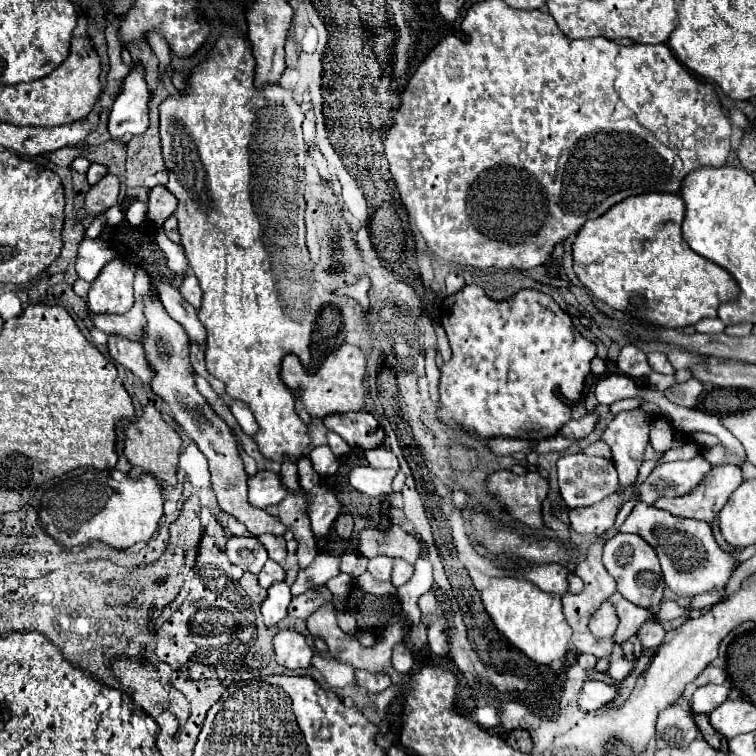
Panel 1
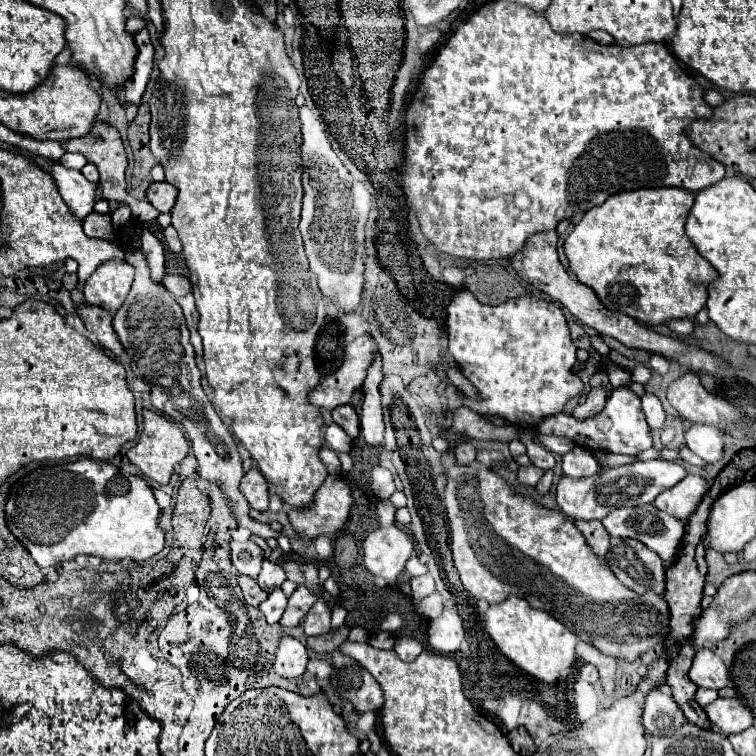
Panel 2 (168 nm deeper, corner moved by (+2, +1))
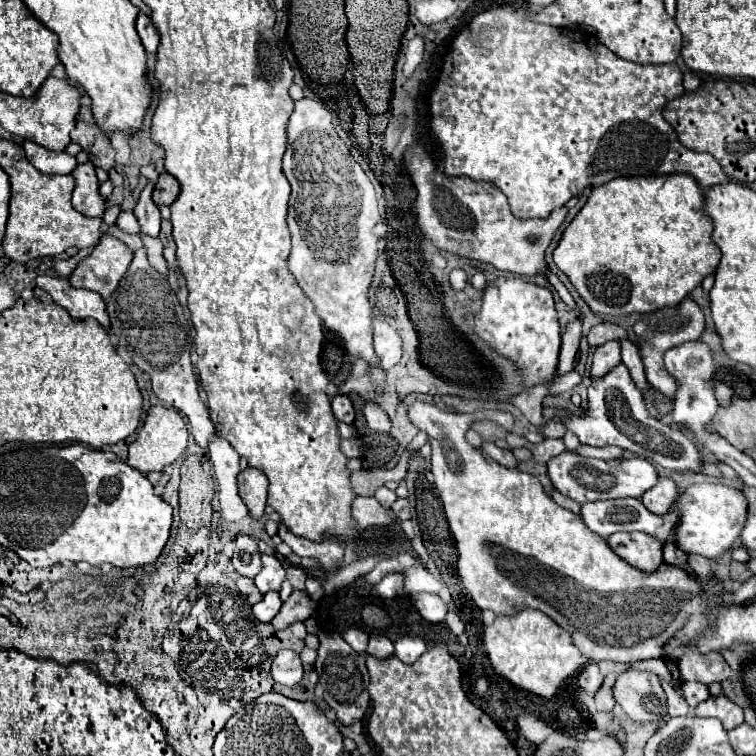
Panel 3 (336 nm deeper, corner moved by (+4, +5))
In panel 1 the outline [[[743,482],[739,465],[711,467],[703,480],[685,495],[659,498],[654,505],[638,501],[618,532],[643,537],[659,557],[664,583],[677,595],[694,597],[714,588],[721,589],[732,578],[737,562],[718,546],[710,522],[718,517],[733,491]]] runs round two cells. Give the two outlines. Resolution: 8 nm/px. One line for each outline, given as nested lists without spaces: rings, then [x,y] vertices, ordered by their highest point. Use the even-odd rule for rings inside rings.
[[[717,465],[711,467],[691,492],[676,497],[659,498],[654,505],[679,518],[691,518],[710,523],[718,517],[733,491],[743,482],[739,465]]]
[[[638,501],[633,506],[629,516],[620,524],[618,532],[643,537],[659,557],[664,583],[680,596],[694,597],[696,594],[709,593],[714,588],[725,587],[737,567],[736,558],[718,546],[710,523],[679,518],[646,502]]]

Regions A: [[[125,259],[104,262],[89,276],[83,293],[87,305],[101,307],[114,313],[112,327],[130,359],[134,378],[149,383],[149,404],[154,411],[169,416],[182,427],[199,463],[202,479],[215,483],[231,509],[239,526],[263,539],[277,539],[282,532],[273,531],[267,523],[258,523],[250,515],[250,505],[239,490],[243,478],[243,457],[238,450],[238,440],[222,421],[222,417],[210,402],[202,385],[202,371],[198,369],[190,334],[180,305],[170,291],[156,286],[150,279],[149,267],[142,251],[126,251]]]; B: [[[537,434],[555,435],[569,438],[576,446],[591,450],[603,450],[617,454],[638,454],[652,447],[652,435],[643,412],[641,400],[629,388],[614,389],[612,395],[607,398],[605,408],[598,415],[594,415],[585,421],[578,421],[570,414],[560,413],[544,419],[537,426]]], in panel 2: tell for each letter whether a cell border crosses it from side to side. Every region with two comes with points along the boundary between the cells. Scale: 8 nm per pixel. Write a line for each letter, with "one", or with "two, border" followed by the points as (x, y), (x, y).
A: two, border (124, 259), (134, 268), (135, 272), (124, 302), (114, 314)
B: one

